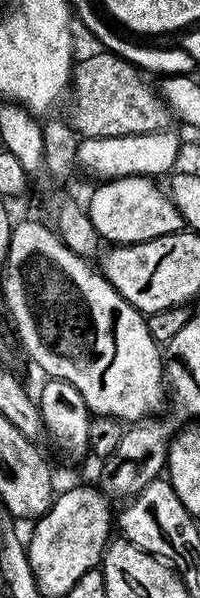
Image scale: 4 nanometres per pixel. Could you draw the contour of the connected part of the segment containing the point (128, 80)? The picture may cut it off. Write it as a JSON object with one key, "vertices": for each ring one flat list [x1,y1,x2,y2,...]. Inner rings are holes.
{"vertices":[[114,52,93,54,76,63,71,75,73,118,71,125,81,138,110,138,155,134,170,129,171,111,146,75]]}

